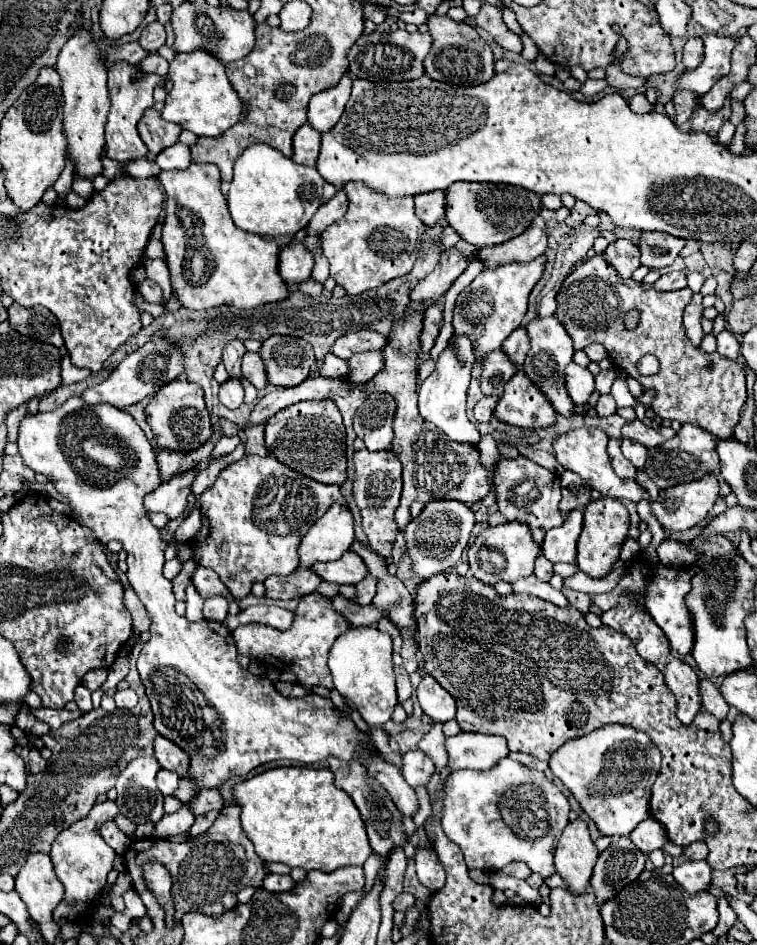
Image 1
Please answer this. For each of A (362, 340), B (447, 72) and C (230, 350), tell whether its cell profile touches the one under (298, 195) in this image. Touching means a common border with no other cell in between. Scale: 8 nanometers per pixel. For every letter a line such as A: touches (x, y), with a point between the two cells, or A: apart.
A: apart
B: apart
C: apart

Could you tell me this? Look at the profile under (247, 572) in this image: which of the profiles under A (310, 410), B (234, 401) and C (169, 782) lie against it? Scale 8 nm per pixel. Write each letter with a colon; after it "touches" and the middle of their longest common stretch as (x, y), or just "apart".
A: touches (301, 472)
B: apart
C: apart

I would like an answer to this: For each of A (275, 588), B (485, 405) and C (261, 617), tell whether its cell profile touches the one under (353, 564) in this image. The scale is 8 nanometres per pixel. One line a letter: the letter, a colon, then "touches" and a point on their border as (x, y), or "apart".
A: touches (316, 573)
B: apart
C: apart

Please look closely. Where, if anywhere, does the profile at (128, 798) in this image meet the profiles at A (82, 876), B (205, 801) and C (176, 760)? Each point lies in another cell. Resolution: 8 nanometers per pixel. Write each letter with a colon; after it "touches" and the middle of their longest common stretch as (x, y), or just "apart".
A: touches (117, 806)
B: apart
C: touches (157, 762)

